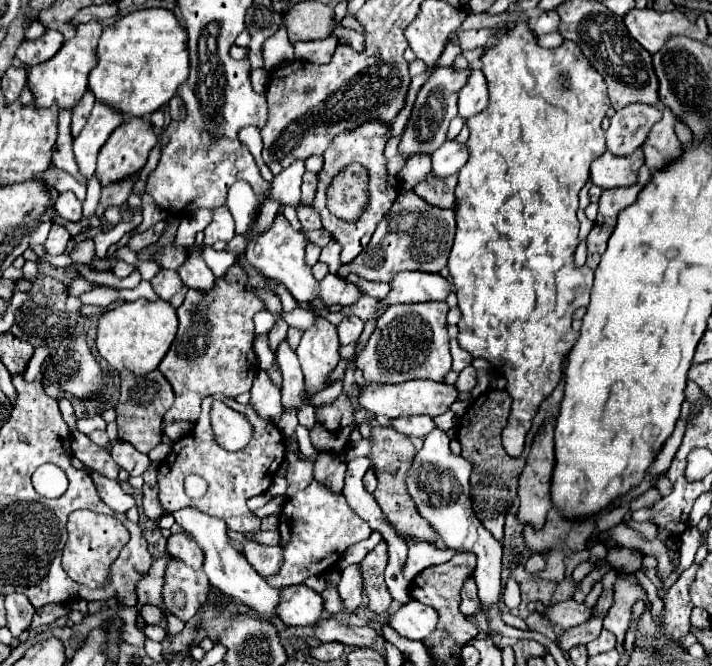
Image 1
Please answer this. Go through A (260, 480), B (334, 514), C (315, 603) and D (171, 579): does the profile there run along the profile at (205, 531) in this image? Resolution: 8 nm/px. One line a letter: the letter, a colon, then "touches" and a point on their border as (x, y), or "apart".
A: touches (203, 512)
B: touches (270, 585)
C: touches (277, 602)
D: touches (206, 575)

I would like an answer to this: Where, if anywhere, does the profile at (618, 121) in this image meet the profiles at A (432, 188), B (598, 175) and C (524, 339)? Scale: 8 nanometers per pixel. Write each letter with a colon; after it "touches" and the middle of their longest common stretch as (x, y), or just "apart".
A: apart
B: touches (622, 155)
C: touches (605, 140)

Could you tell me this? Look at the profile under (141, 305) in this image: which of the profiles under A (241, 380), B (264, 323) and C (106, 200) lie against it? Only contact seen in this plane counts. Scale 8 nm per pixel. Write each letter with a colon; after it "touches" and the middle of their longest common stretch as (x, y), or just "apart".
A: touches (173, 340)
B: apart
C: apart

